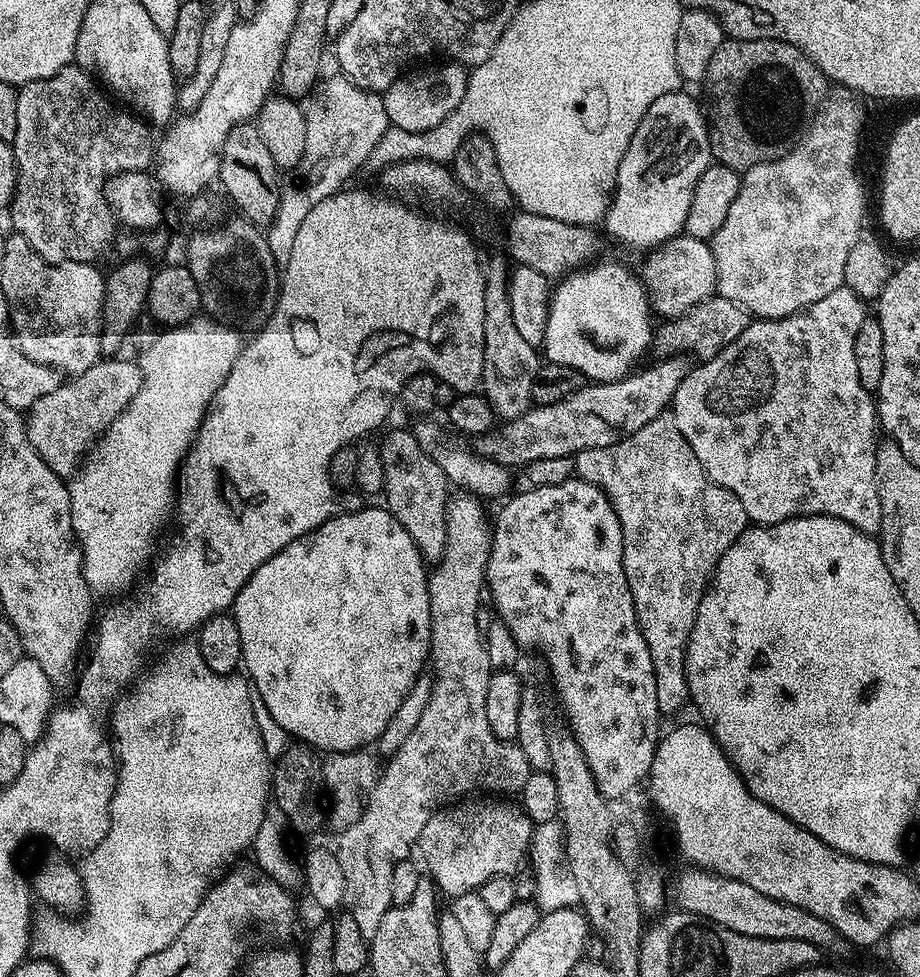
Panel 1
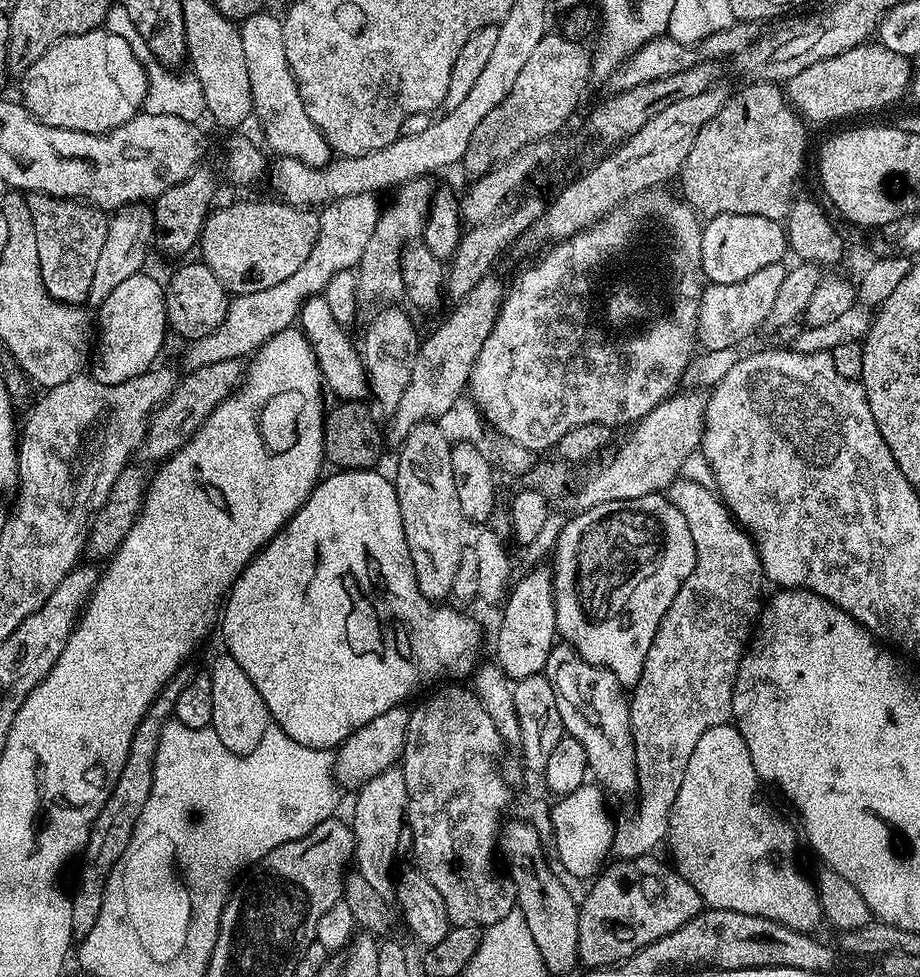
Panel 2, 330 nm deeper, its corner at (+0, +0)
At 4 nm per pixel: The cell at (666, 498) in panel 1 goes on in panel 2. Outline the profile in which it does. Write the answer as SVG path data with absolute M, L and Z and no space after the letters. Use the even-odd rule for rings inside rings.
M677 478L666 489L666 495L668 501L682 514L682 518L686 518L686 526L690 526L690 538L694 538L696 561L694 562L694 570L690 574L690 578L686 578L686 582L682 582L678 594L674 594L674 602L670 602L670 606L654 634L654 642L646 654L646 662L642 666L642 678L638 678L636 687L631 689L630 692L628 713L630 714L630 726L632 727L634 754L636 755L636 788L638 793L640 792L640 805L637 806L636 813L633 816L628 816L625 820L620 818L615 821L616 833L613 838L613 849L617 857L625 860L633 860L635 856L646 856L655 853L657 851L655 848L660 843L663 845L667 841L668 820L672 816L674 802L678 798L678 790L682 790L682 778L686 774L686 762L690 762L690 754L694 754L694 746L698 746L698 738L702 738L702 734L706 734L706 730L710 730L714 726L722 726L732 720L732 691L734 690L734 682L740 669L740 659L743 658L746 649L749 647L750 637L753 635L754 625L757 623L760 614L762 607L760 591L763 590L764 584L766 585L764 568L760 565L760 556L756 552L756 545L752 543L751 537L741 530L732 513L725 508L724 501L720 499L719 495L711 487L699 484L693 480Z

